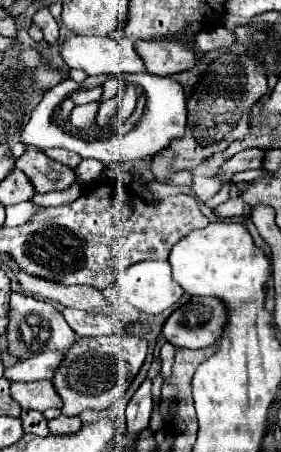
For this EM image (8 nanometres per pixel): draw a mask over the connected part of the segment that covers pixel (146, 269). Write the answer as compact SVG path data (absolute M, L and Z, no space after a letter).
M145 260L129 266L115 280L129 304L145 314L161 314L171 308L183 290L171 276L171 266L159 260Z

